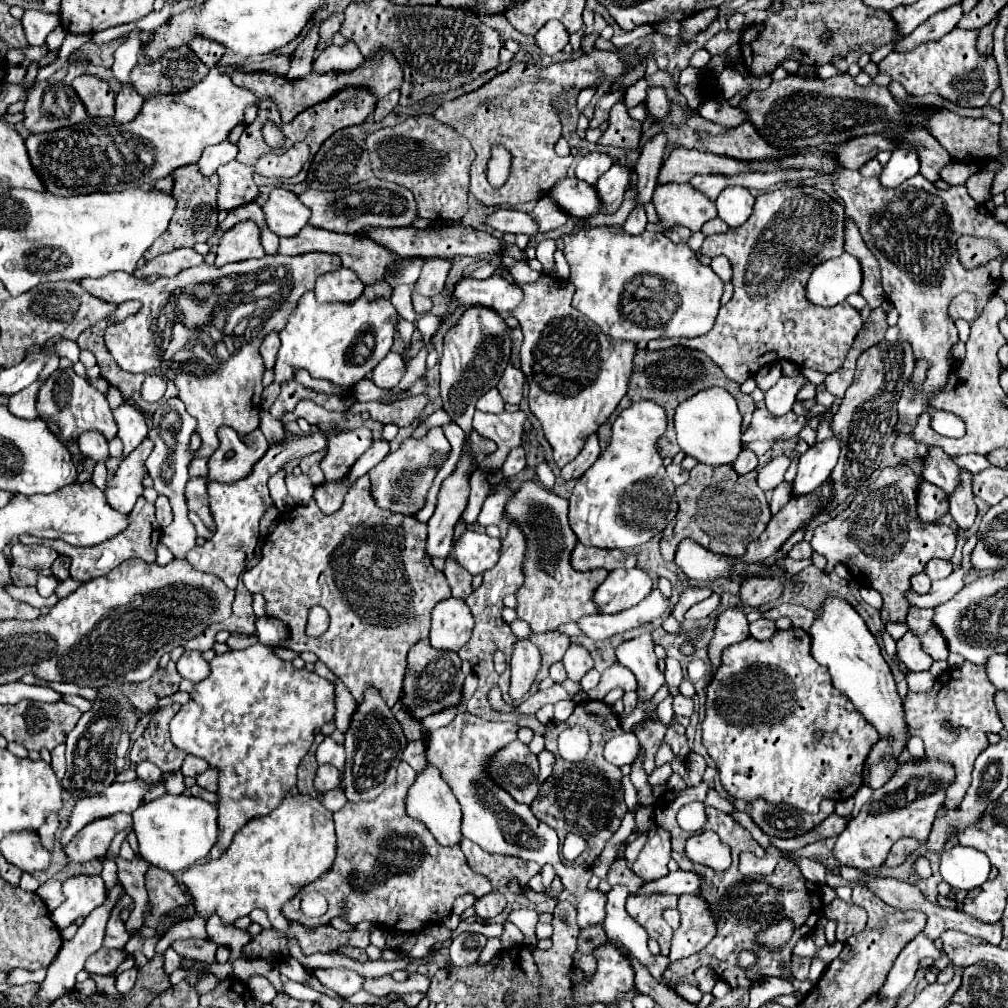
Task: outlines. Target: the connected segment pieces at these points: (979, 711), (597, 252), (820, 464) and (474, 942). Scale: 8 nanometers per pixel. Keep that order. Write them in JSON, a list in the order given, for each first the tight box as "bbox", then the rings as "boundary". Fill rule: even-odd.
[{"bbox":[905,661,1003,811],"boundary":[[[965,661],[963,667],[955,669],[953,673],[947,671],[941,681],[935,681],[933,689],[927,693],[913,693],[905,695],[905,715],[911,727],[911,735],[917,735],[925,741],[925,753],[929,759],[949,763],[955,769],[955,779],[949,783],[945,793],[943,811],[959,809],[967,787],[971,785],[971,771],[973,761],[979,755],[979,747],[987,747],[987,733],[999,733],[1003,723],[995,711],[995,685],[989,680],[983,665],[973,665]]]},{"bbox":[565,225,723,341],"boundary":[[[603,225],[583,229],[575,235],[565,235],[565,259],[571,267],[569,281],[575,283],[575,307],[595,321],[605,335],[625,341],[651,341],[657,337],[699,337],[711,331],[721,307],[723,281],[711,265],[703,265],[685,243],[673,243],[663,233],[643,231],[639,237],[623,233],[619,225]]]},{"bbox":[793,435,841,495],"boundary":[[[831,435],[829,439],[809,447],[809,451],[801,455],[799,471],[793,481],[793,493],[805,495],[823,485],[831,475],[833,467],[837,465],[839,453],[841,453],[841,435]]]},{"bbox":[449,931,487,967],"boundary":[[[471,931],[459,933],[449,945],[451,965],[463,967],[463,965],[475,963],[479,959],[479,953],[485,947],[485,943],[487,943],[487,937],[481,933],[471,933]]]}]

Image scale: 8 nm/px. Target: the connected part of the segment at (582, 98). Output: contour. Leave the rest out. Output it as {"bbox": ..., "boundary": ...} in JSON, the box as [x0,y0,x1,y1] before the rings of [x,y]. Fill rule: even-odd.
{"bbox":[576,83,599,112],"boundary":[[[594,83],[593,85],[591,85],[589,88],[587,88],[586,90],[583,90],[579,96],[578,96],[578,100],[576,103],[576,107],[577,109],[582,112],[583,109],[589,104],[589,102],[591,101],[591,99],[593,98],[596,89],[598,88],[599,83]]]}

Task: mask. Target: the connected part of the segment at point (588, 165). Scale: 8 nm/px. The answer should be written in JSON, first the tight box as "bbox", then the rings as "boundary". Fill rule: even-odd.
{"bbox":[575,151,613,185],"boundary":[[[591,151],[591,153],[587,153],[587,155],[581,157],[581,161],[579,161],[577,169],[575,169],[575,175],[577,175],[577,179],[595,185],[597,179],[599,179],[611,165],[613,165],[613,159],[611,159],[607,153]]]}

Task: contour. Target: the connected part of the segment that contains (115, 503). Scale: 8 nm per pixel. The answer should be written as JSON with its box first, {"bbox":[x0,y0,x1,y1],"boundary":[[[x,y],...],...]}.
{"bbox":[107,439,154,513],"boundary":[[[145,439],[143,443],[139,443],[139,447],[135,447],[121,463],[121,467],[117,469],[115,477],[107,483],[107,501],[111,503],[111,507],[115,507],[117,511],[129,513],[131,507],[135,505],[137,497],[143,495],[143,477],[147,475],[145,469],[145,461],[149,457],[149,453],[153,451],[154,444]]]}

